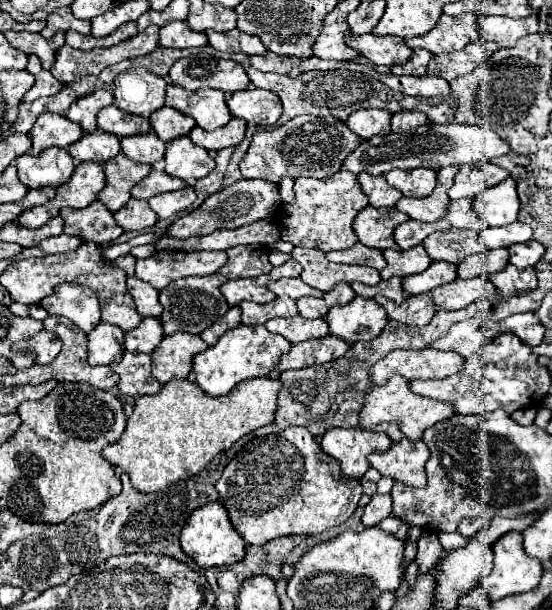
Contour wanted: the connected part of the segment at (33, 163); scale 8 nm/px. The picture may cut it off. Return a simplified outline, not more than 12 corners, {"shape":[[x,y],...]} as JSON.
{"shape":[[66,149],[16,159],[28,189],[60,187],[74,173]]}

